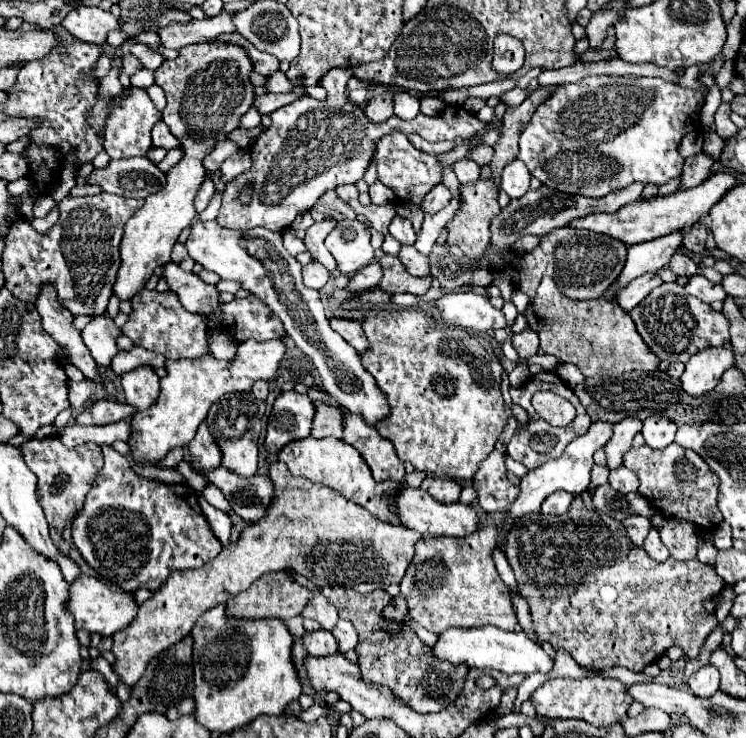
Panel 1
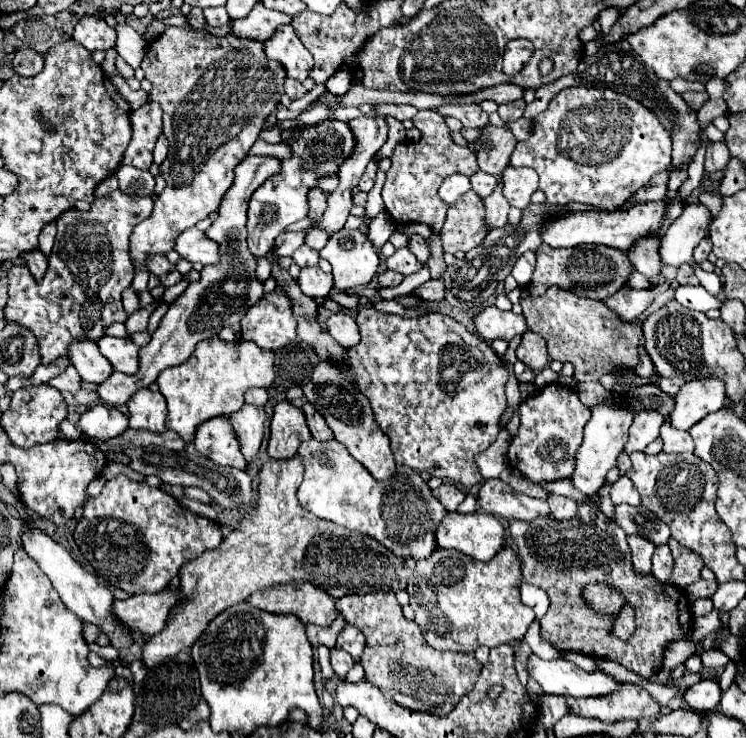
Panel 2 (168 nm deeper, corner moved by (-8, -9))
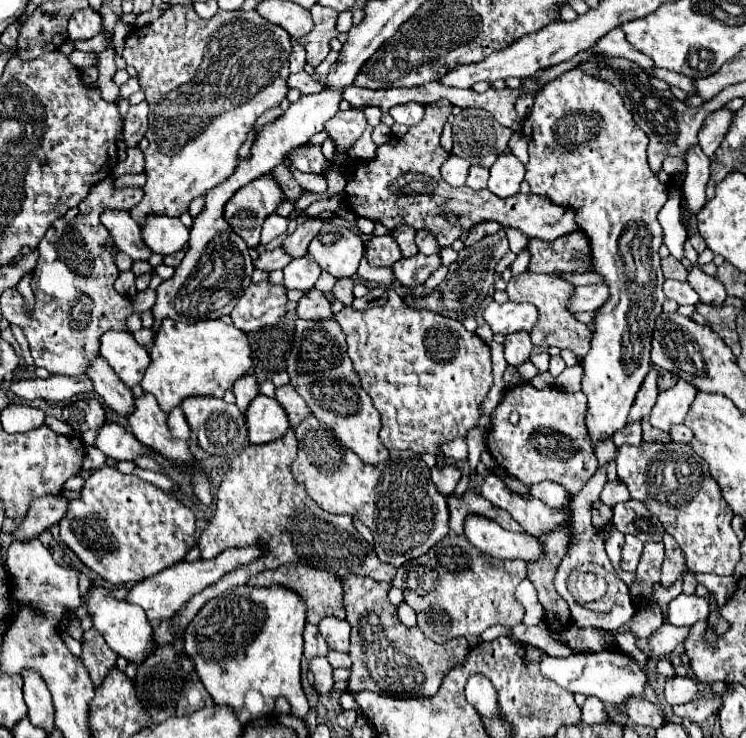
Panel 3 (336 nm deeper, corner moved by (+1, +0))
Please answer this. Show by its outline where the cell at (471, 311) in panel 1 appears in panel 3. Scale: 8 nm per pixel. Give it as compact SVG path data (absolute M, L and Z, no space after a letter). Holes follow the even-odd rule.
M492 301L484 309L484 321L494 333L514 333L514 331L532 331L536 325L538 309L532 303L496 303Z

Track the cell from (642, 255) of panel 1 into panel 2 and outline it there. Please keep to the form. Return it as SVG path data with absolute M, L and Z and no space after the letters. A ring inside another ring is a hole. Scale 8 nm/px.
M689 204L661 240L661 262L671 266L693 264L695 246L707 236L711 212L705 204Z

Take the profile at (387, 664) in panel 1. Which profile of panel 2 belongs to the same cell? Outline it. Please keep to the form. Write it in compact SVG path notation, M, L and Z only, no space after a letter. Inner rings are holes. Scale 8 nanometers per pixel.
M395 592L343 596L337 600L337 610L347 624L359 626L367 638L367 646L359 658L359 664L365 668L365 680L377 686L387 698L393 698L399 706L447 716L457 700L473 690L481 672L481 664L475 660L475 654L441 652L431 648L425 642L421 628L415 622L405 620Z

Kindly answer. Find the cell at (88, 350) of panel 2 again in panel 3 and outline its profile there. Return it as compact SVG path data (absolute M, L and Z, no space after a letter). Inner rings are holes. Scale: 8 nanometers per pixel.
M102 355L94 357L90 365L86 367L86 375L94 381L94 391L100 395L100 399L120 415L132 413L134 407L134 395L124 381L112 373L112 367L104 361Z

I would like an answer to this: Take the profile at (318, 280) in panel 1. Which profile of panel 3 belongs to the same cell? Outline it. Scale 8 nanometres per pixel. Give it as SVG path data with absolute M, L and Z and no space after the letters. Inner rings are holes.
M308 255L306 257L300 257L300 259L292 259L284 267L284 285L286 285L286 289L308 291L318 281L320 271L322 269Z

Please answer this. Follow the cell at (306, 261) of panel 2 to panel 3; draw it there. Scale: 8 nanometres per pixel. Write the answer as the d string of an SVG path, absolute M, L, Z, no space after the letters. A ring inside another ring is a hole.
M276 247L272 251L262 251L254 267L264 269L264 271L274 271L274 269L284 269L290 261L292 261L292 255L286 253L284 247Z

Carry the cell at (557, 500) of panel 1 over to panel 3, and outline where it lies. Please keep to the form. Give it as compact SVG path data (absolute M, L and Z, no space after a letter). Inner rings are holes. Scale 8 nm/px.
M542 481L530 487L530 495L548 503L552 509L564 509L568 505L568 491L554 481Z

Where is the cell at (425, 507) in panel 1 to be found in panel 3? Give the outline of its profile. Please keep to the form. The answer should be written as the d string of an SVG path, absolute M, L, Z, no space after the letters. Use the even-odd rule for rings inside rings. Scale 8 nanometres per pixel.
M468 515L464 519L464 535L480 553L496 559L534 561L542 557L542 545L536 537L506 531L482 515Z

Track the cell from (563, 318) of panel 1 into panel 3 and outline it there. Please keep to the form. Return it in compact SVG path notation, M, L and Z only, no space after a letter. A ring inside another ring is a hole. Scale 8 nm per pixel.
M522 273L522 275L516 275L516 277L512 277L510 281L508 281L508 287L506 287L506 293L508 293L508 297L510 297L510 301L526 301L526 303L532 303L536 309L538 309L538 323L534 325L534 329L532 329L532 343L536 345L536 347L542 347L542 349L548 349L548 347L558 347L558 349L570 349L570 351L574 351L576 353L576 357L580 359L580 363L582 363L582 359L584 359L584 355L590 351L590 341L592 341L592 329L588 327L588 325L584 325L582 321L578 321L576 319L576 315L572 313L572 311L568 311L568 301L570 301L570 297L572 297L572 293L574 293L574 287L572 287L572 283L570 281L566 281L566 279L562 279L562 277L558 277L558 275L534 275L534 273Z

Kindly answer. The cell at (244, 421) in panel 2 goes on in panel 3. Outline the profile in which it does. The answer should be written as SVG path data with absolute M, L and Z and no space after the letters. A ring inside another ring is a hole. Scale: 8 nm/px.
M240 377L240 381L236 381L234 385L234 395L236 395L236 405L242 413L246 413L248 405L252 403L252 399L258 395L258 387L256 387L256 379L254 377Z

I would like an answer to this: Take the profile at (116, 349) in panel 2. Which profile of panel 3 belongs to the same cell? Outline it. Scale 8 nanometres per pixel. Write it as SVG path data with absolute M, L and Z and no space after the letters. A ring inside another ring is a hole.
M130 331L104 333L100 337L100 355L130 387L142 381L144 369L148 367L148 351L136 343Z

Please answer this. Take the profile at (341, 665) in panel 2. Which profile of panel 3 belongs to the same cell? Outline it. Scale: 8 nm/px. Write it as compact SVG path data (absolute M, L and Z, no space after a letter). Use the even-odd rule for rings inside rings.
M330 651L326 657L328 657L328 661L330 661L332 667L350 667L350 657L346 653Z

